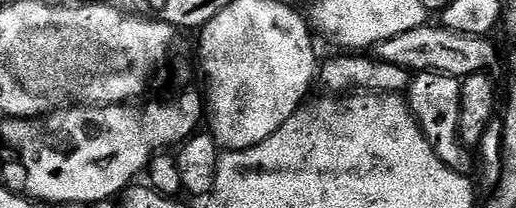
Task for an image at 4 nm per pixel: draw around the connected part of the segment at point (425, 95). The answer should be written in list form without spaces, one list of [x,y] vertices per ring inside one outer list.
[[[421,72],[411,77],[411,85],[408,86],[405,99],[411,112],[415,115],[415,121],[419,124],[419,128],[425,134],[425,138],[429,142],[429,146],[433,146],[433,154],[437,154],[437,158],[441,158],[441,162],[445,162],[445,166],[449,166],[449,170],[460,174],[470,173],[473,168],[473,156],[466,144],[459,136],[459,86],[461,80],[458,76],[446,76],[440,72]]]

